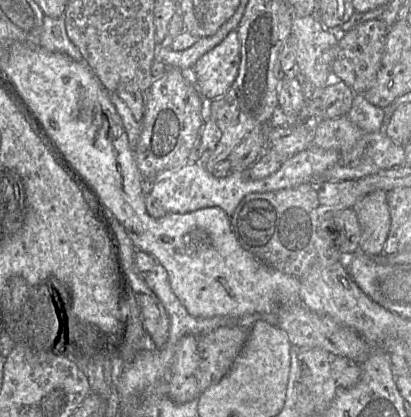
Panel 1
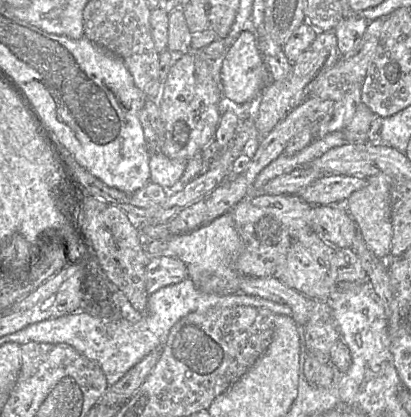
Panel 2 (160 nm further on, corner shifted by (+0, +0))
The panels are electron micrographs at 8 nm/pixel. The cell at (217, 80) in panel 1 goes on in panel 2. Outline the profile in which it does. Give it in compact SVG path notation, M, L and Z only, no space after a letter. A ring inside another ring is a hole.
M243 31L222 60L223 97L243 104L262 95L271 82L254 32Z

